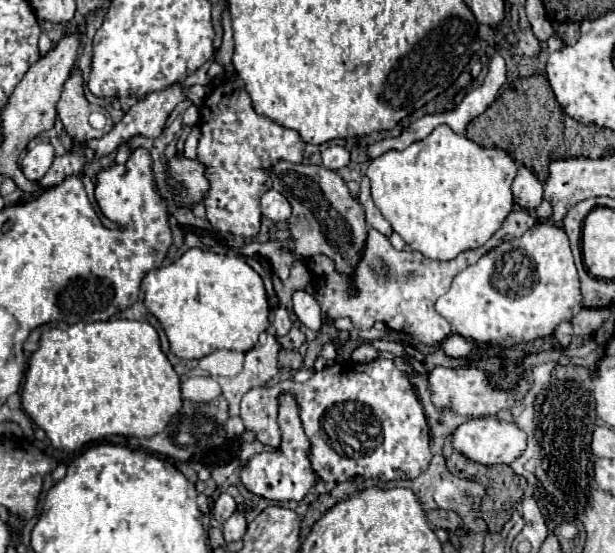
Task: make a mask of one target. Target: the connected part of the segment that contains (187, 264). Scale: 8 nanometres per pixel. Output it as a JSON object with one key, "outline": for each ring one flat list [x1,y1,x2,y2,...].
{"outline":[[188,249,178,261,174,261,172,265,168,267,160,267,160,269,154,269,150,273,144,275,142,279,142,291,144,291,144,305,148,307,148,311,160,321,168,341,170,341,170,351,180,357,180,359,202,359,204,355,212,353,212,351,218,351,218,349,234,349,234,351,240,351,240,353,246,353,250,351,260,333,266,331,268,327,268,301,266,301,266,291,264,291,264,283,262,283,262,277,244,261,244,257,238,257,238,255,218,255,218,253,212,253,212,251,204,251,204,249]]}

